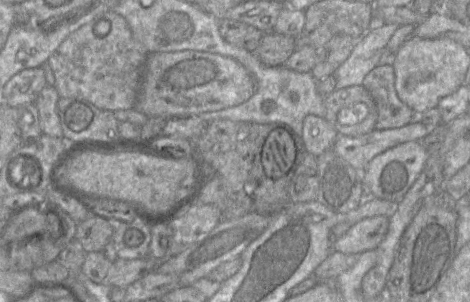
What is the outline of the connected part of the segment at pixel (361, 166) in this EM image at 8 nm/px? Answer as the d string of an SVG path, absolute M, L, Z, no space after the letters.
M415 119L403 127L374 129L357 137L339 135L331 149L362 172L376 155L405 142L421 141L433 128Z

